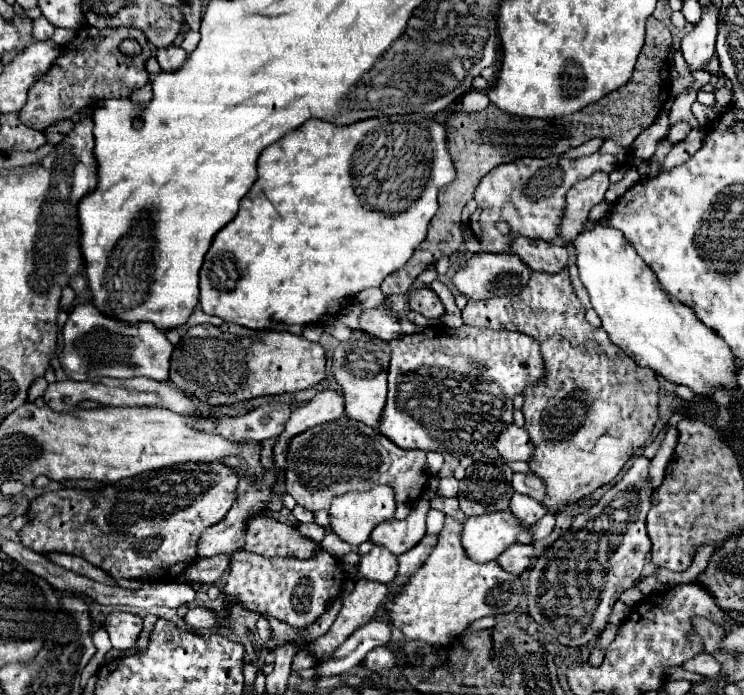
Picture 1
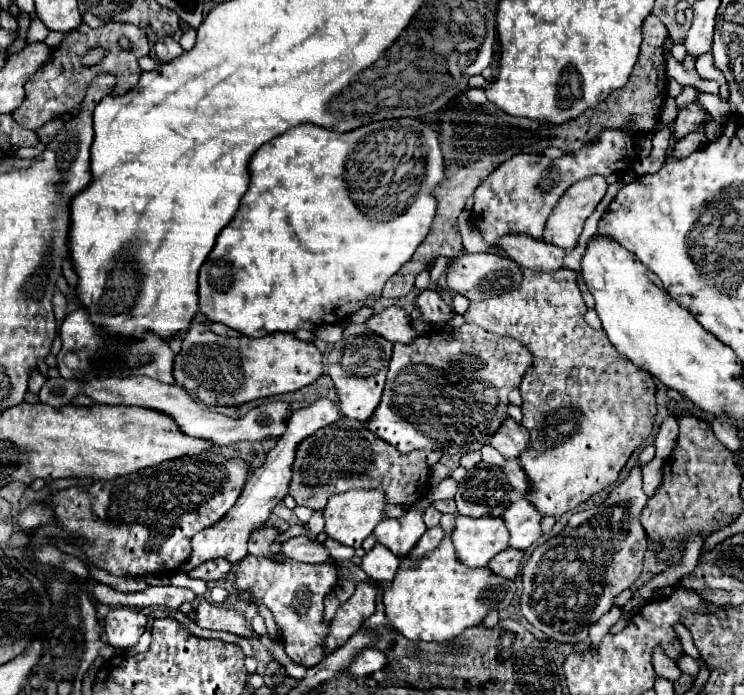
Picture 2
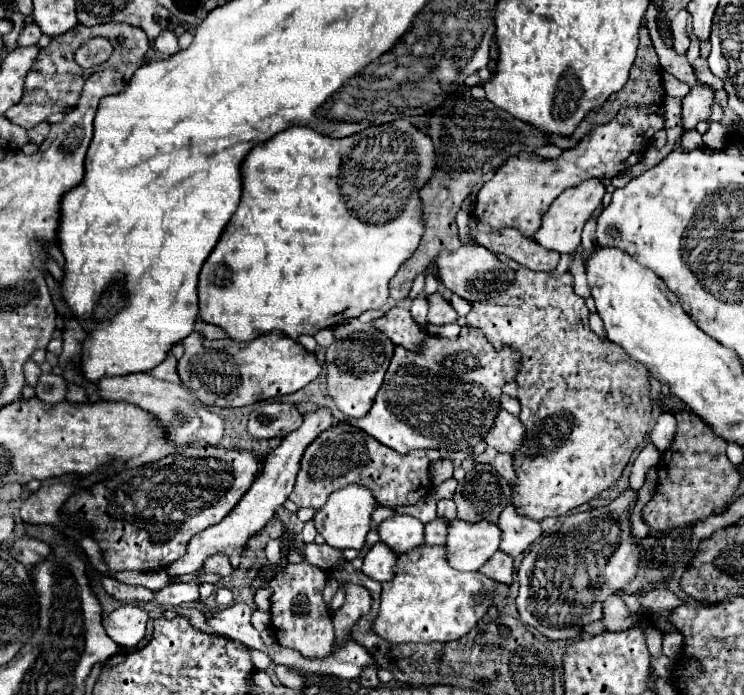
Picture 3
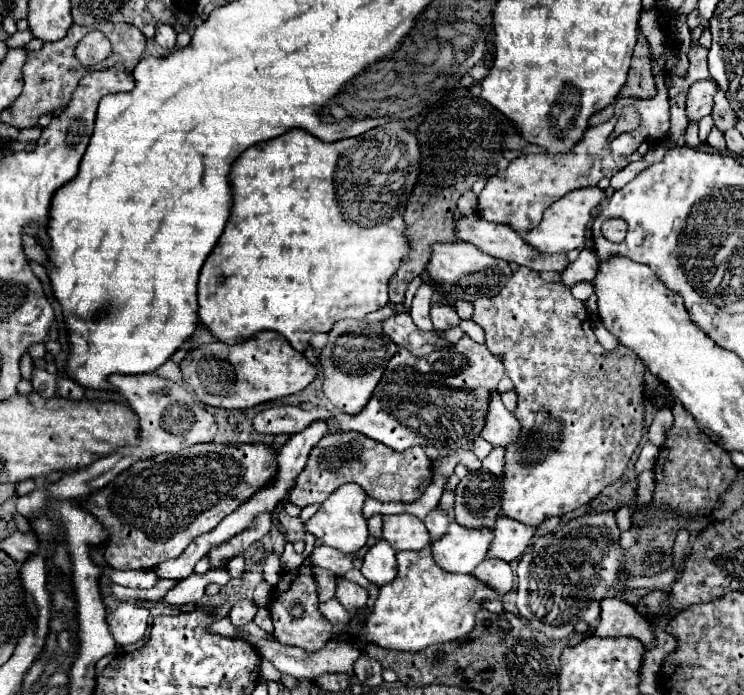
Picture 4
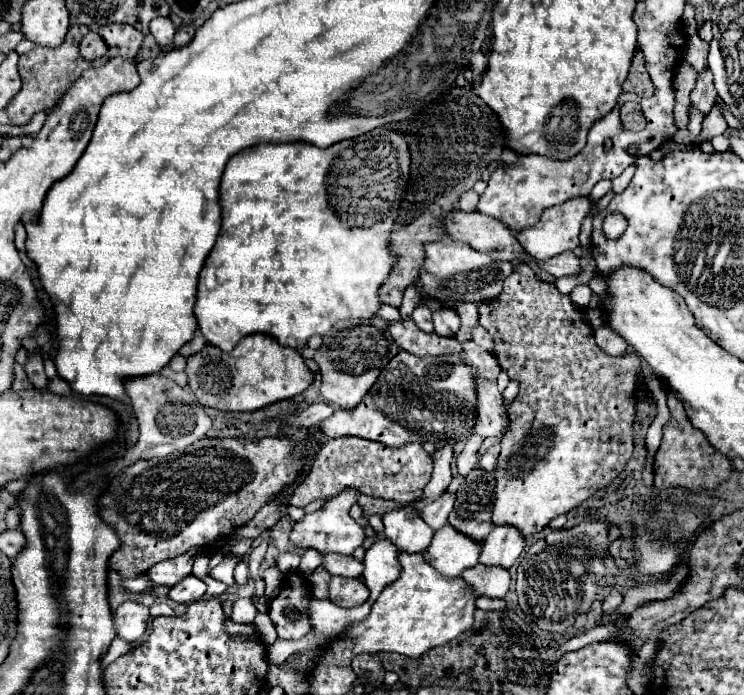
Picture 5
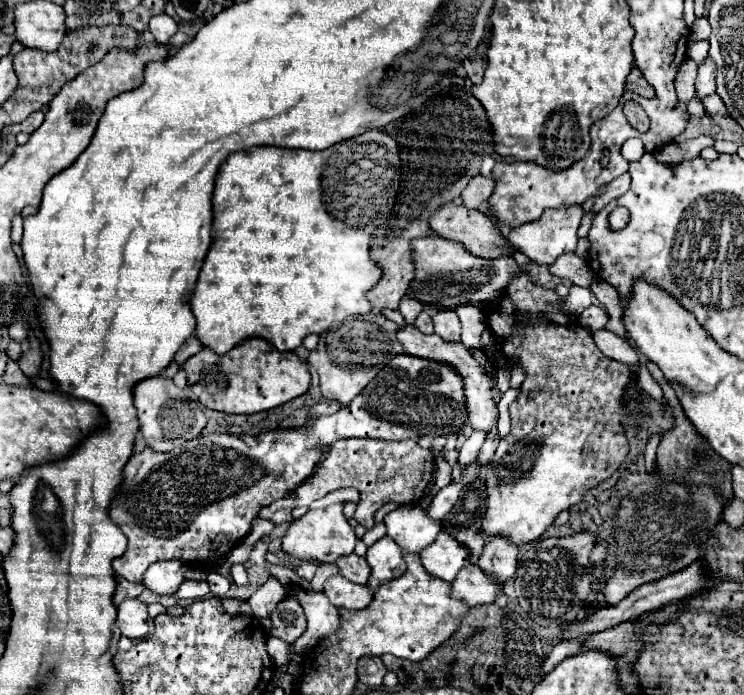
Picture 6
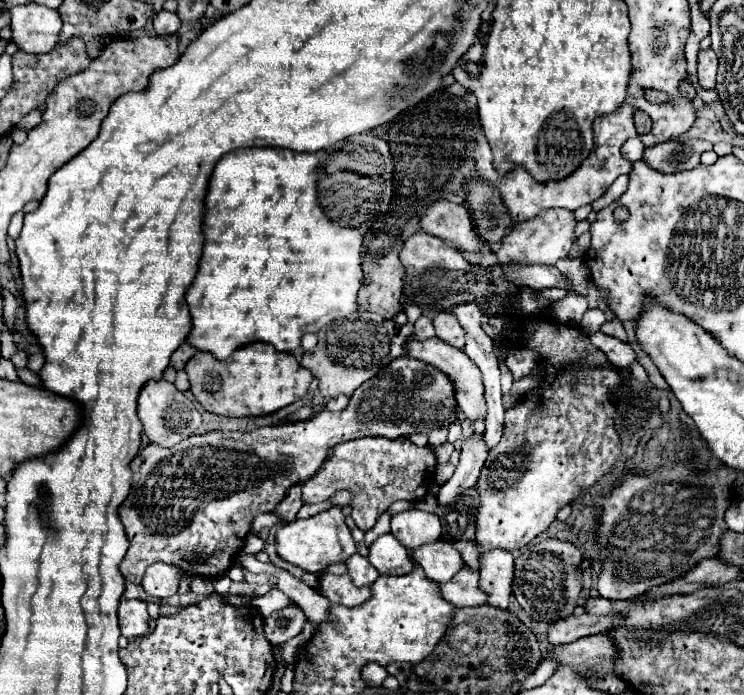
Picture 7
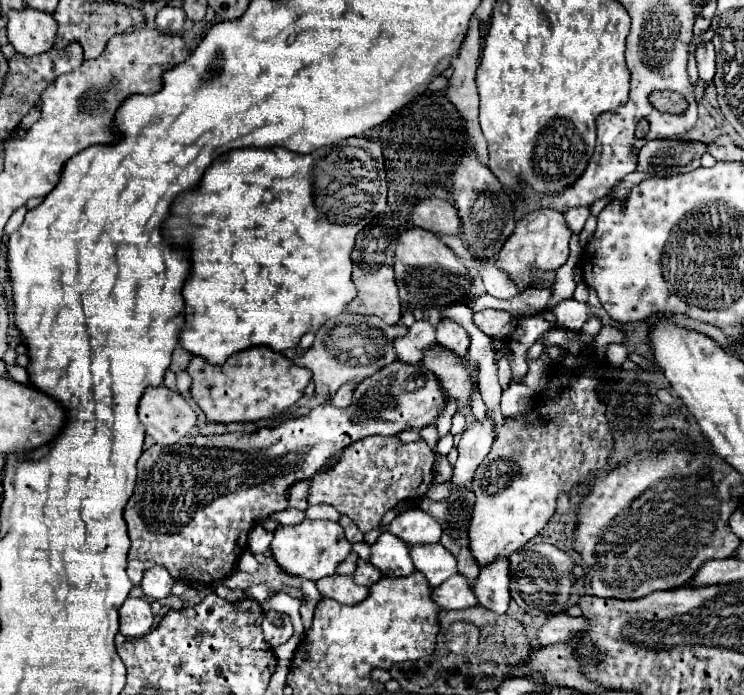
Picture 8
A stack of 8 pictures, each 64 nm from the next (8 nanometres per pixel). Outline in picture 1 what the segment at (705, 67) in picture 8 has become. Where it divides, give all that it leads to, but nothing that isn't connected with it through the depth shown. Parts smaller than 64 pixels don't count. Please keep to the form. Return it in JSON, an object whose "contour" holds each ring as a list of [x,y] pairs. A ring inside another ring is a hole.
{"contour":[[[678,122],[678,124],[674,124],[674,126],[670,126],[670,130],[668,130],[668,144],[670,146],[676,146],[680,140],[684,140],[686,136],[688,136],[688,132],[690,132],[692,128],[688,126],[688,124],[684,124],[684,122]]]}

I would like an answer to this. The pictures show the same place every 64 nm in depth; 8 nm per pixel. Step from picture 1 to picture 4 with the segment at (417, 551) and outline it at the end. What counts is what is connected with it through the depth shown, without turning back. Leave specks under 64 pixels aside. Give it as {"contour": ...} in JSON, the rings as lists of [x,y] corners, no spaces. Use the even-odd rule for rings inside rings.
{"contour":[[[436,508],[436,510],[432,510],[432,512],[428,514],[428,518],[424,520],[424,524],[426,524],[428,532],[430,532],[430,540],[436,542],[436,538],[444,534],[444,528],[448,528],[448,518],[446,518],[444,512],[440,512],[440,510]]]}

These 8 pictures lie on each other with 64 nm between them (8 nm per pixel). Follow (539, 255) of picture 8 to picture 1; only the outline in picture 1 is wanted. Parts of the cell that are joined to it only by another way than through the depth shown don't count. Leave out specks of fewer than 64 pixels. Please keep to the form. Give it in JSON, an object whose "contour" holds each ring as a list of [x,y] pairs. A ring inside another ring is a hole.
{"contour":[[[594,172],[590,178],[572,186],[572,190],[568,192],[566,214],[564,214],[564,220],[560,226],[560,236],[566,242],[572,242],[574,236],[584,228],[590,208],[604,200],[608,186],[610,186],[610,182],[608,182],[606,172]]]}

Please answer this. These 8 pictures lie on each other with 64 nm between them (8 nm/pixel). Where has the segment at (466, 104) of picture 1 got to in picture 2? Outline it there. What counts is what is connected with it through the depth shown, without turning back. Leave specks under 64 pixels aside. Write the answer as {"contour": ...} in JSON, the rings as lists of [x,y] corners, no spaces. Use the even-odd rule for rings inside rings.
{"contour":[[[470,88],[470,90],[466,92],[466,98],[470,100],[472,106],[484,106],[484,104],[488,102],[488,100],[486,100],[486,94],[484,94],[482,88]]]}

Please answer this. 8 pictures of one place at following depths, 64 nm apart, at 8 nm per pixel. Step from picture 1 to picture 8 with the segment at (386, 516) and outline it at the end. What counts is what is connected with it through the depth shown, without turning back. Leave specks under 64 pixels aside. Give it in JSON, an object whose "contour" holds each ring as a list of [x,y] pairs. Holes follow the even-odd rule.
{"contour":[[[304,520],[294,526],[278,526],[274,530],[272,554],[276,562],[290,574],[298,574],[308,580],[320,580],[322,576],[334,574],[338,562],[346,560],[352,552],[352,542],[346,540],[344,528],[334,520]]]}

